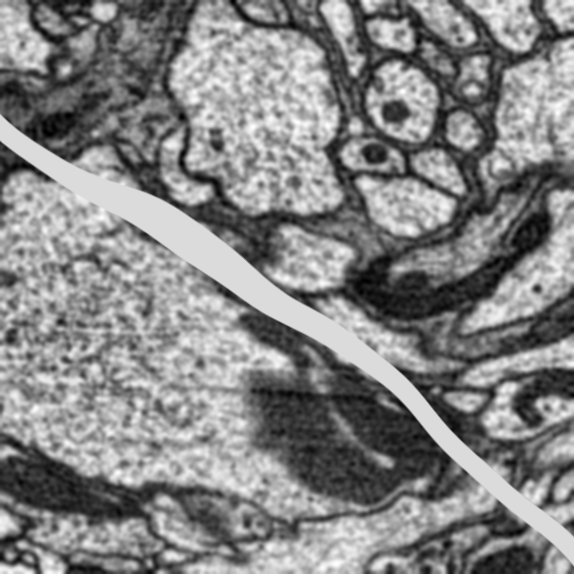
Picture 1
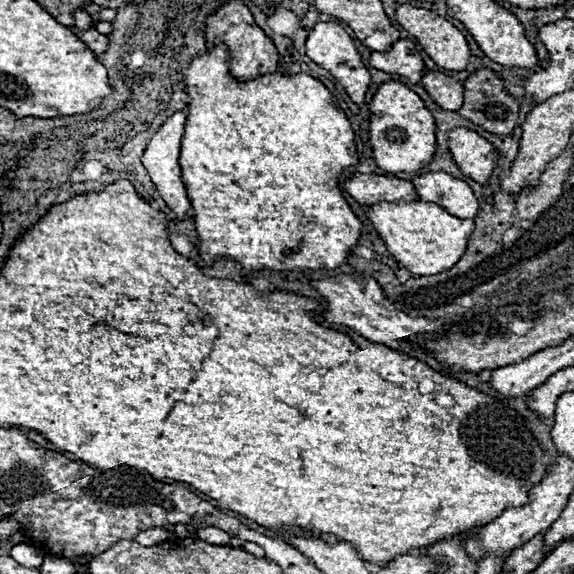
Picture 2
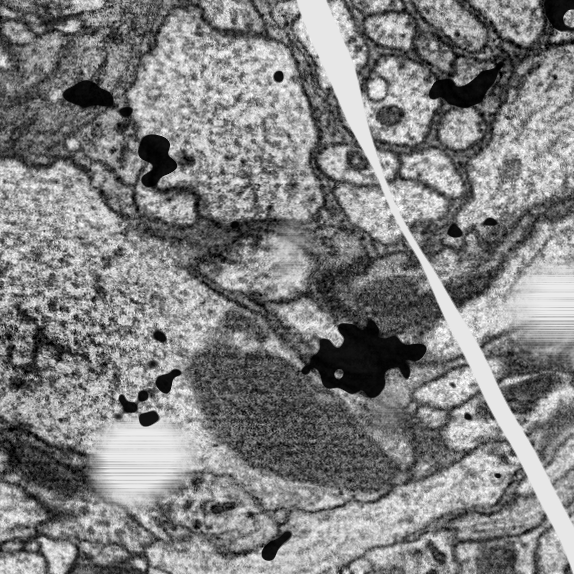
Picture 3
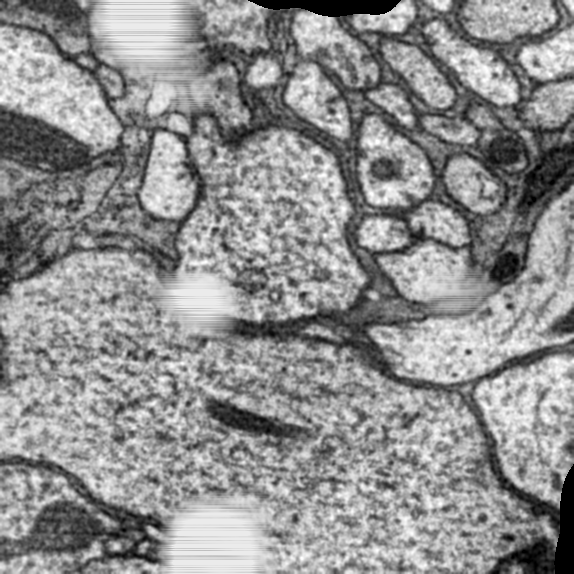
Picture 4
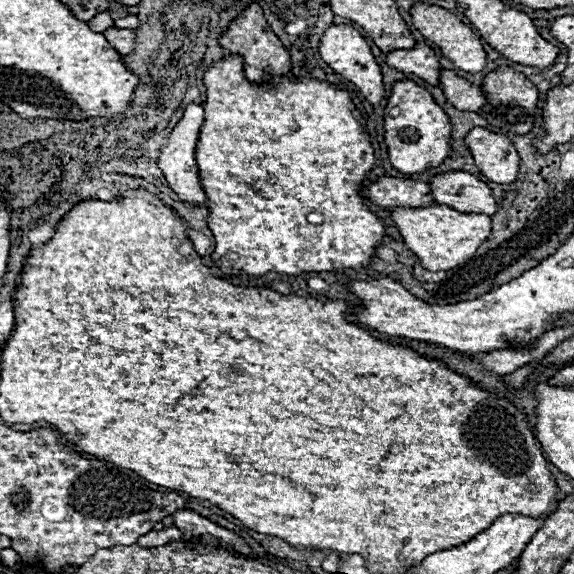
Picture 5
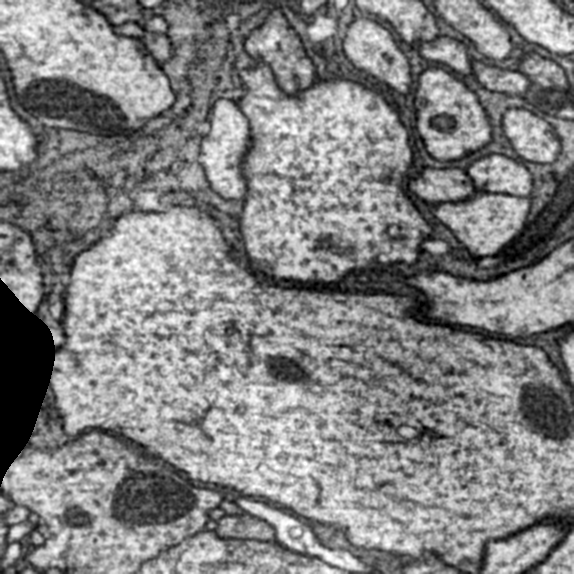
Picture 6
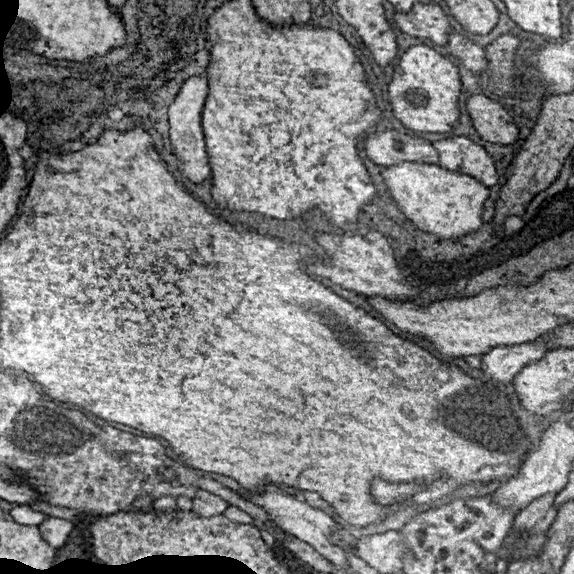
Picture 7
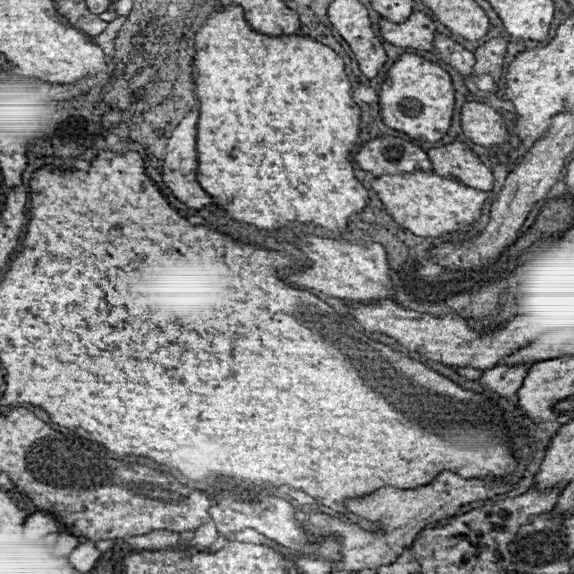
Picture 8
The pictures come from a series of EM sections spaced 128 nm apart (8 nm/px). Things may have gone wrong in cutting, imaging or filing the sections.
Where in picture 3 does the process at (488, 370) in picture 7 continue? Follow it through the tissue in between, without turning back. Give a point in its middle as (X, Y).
(430, 418)

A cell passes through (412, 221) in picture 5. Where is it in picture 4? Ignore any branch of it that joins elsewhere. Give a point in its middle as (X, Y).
(427, 272)

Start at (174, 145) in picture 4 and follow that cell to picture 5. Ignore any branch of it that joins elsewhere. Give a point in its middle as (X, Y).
(177, 159)

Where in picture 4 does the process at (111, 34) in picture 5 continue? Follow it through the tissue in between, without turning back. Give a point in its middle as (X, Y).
(114, 85)

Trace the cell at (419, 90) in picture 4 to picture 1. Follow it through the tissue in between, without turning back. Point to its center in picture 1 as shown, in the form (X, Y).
(439, 15)

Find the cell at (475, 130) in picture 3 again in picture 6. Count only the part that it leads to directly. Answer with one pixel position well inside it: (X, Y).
(530, 137)

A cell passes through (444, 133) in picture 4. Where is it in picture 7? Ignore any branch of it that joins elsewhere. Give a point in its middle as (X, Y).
(472, 56)

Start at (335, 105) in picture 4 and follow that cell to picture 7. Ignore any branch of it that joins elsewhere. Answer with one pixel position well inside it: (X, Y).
(359, 5)

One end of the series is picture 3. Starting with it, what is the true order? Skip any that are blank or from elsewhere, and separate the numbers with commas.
3, 1, 8, 7, 2, 5, 6, 4

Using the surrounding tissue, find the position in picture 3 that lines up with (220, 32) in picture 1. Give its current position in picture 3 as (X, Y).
(199, 52)

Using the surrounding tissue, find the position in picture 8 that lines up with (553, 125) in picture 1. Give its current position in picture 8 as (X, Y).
(567, 110)

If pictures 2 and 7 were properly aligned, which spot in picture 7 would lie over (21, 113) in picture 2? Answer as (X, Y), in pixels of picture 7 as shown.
(52, 66)

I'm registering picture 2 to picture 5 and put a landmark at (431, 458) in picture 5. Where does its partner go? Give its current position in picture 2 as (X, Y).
(440, 454)

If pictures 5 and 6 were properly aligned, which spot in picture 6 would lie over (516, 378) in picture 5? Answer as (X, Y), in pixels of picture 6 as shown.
(557, 356)

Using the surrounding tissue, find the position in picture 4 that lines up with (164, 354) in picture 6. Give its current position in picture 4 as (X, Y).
(87, 384)

